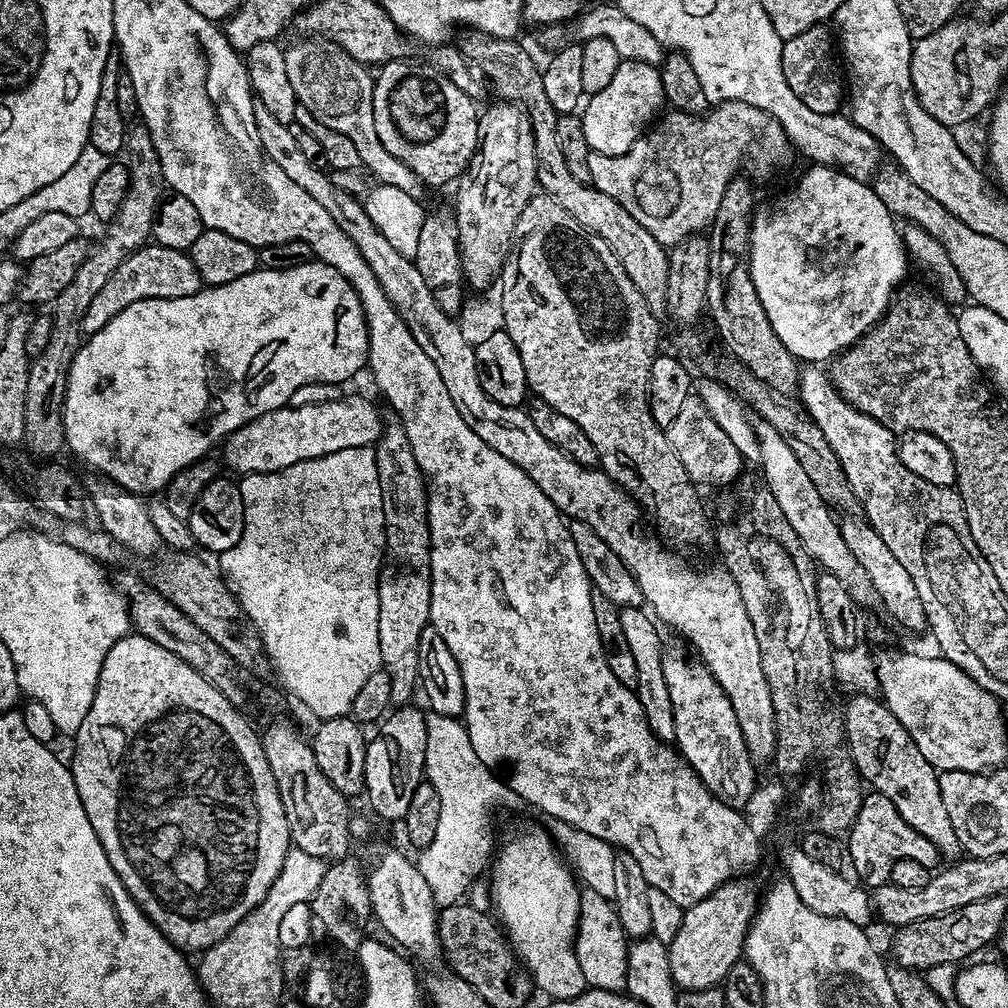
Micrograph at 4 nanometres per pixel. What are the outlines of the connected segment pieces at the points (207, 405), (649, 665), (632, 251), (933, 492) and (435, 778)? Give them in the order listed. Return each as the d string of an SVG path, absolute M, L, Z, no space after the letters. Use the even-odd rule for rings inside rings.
M313 258L309 264L294 266L290 270L261 267L246 274L246 278L238 278L222 286L204 286L200 291L182 298L146 298L142 302L130 302L122 314L110 318L102 330L87 337L86 342L81 343L68 375L68 389L64 399L64 443L69 453L72 451L82 463L92 467L93 473L108 477L127 492L156 494L167 488L178 470L190 466L196 460L205 459L215 444L216 447L223 445L234 430L262 414L285 407L290 394L294 394L298 386L306 386L310 382L343 385L344 380L350 379L355 372L363 373L367 363L368 327L362 302L358 302L354 286L350 286L350 282L346 282L346 278L342 278L334 266Z
M643 607L622 608L619 618L626 642L629 643L630 654L633 655L634 663L637 664L637 681L634 691L639 698L639 704L655 736L664 743L673 743L676 739L674 710L670 690L666 684L665 671L662 668L664 642L660 638L659 627L655 619Z
M475 30L467 35L462 43L465 58L475 65L491 87L493 84L501 101L519 105L530 118L536 146L537 185L554 197L570 218L578 221L587 232L602 238L602 242L614 250L614 258L622 262L626 274L630 274L630 282L634 282L634 286L638 286L638 294L646 298L646 306L650 306L657 318L663 317L668 311L668 252L665 245L659 244L654 234L650 234L642 222L635 220L622 202L614 202L610 194L602 194L602 190L591 183L572 177L566 158L562 158L562 145L558 143L558 113L554 106L550 106L550 98L546 98L546 86L542 86L544 74L541 65L536 65L535 58L519 44L519 39L499 40Z
M804 366L799 369L798 400L807 419L822 430L830 450L834 450L846 474L846 482L850 482L862 509L863 519L878 530L882 542L890 546L894 558L906 566L921 594L931 594L936 589L936 576L942 574L944 566L944 574L948 574L958 568L974 570L974 564L988 564L986 558L982 558L974 538L970 538L970 526L966 522L959 492L934 486L934 482L926 482L918 478L918 474L910 474L910 470L906 470L900 461L898 440L894 433L882 426L882 422L862 414L839 396L823 367ZM952 542L970 548L954 550ZM958 552L962 552L962 556L972 556L972 560L966 562L966 558L956 558Z
M436 716L431 721L430 742L424 751L424 776L438 790L438 831L430 846L419 849L420 857L415 857L414 863L425 874L446 874L456 880L456 897L463 901L468 896L468 887L483 868L485 871L494 852L492 812L514 807L518 797L478 758L474 746L470 746L468 729L454 716Z

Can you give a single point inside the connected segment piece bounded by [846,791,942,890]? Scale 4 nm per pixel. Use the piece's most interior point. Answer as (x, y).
(879, 836)

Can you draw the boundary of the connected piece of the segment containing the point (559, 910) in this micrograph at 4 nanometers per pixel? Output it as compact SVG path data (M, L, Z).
M528 828L512 836L499 852L500 849L490 864L490 900L508 943L528 969L533 985L548 998L569 1000L582 994L588 988L576 957L582 888L573 869L545 829L543 832L540 828Z

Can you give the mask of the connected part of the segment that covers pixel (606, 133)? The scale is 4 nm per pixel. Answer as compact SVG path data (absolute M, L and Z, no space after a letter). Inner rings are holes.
M620 60L614 70L614 79L607 81L606 87L599 89L598 94L589 95L583 105L580 121L582 130L586 130L589 149L607 156L626 154L634 142L644 135L645 126L651 125L661 115L660 107L665 107L665 104L660 68L657 65Z

